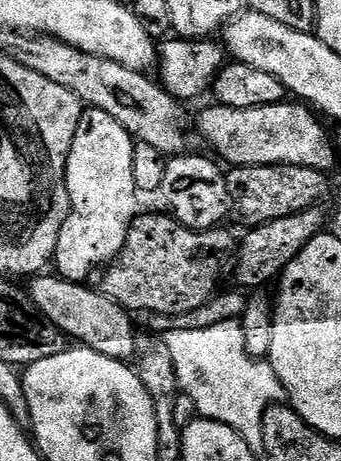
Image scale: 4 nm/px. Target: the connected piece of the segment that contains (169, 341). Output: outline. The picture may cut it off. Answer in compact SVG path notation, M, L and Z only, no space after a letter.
M237 321L215 323L213 327L171 329L163 344L170 355L180 392L191 399L204 420L218 421L242 435L256 430L262 414L283 397L281 384L264 360L256 361L245 350L246 330Z

